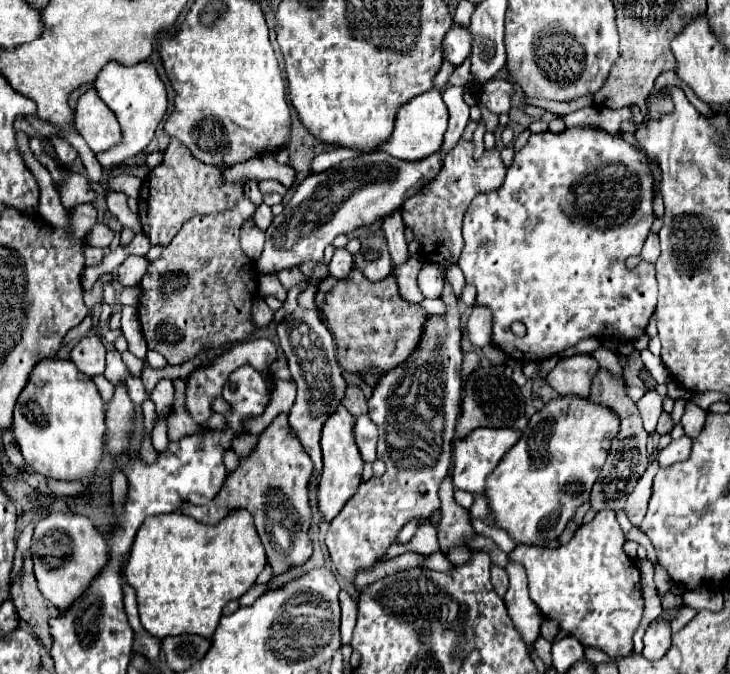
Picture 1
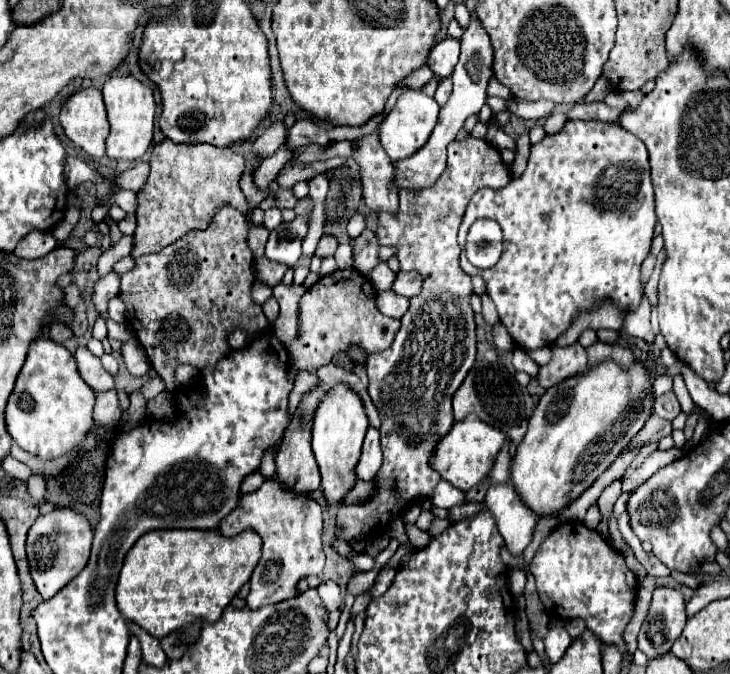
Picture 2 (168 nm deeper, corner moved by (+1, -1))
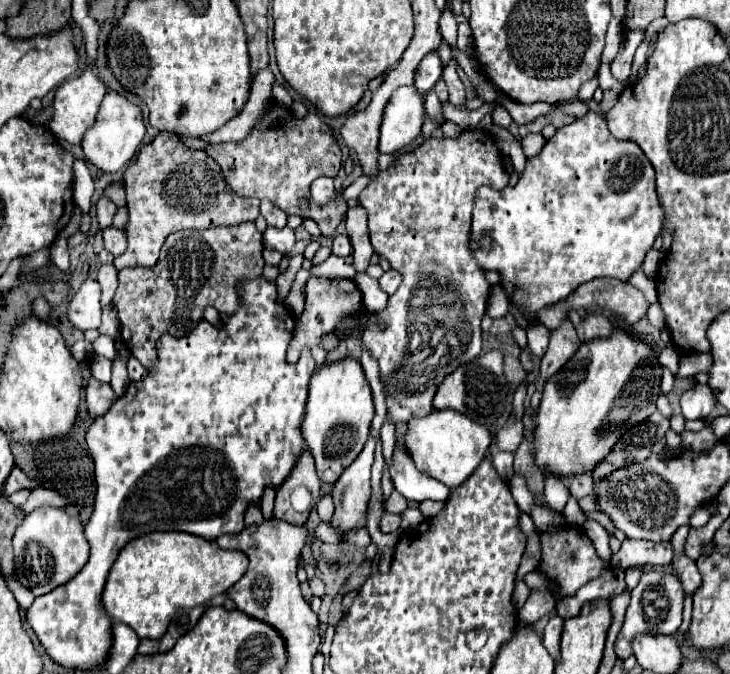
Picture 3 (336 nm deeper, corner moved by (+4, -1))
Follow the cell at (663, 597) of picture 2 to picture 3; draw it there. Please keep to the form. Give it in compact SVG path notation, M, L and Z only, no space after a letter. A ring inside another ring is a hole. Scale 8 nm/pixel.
M646 570L646 574L640 578L638 586L632 590L632 600L626 610L626 620L624 620L624 626L616 640L618 658L628 658L632 654L632 642L638 634L674 636L682 622L682 602L684 602L684 590L674 574Z

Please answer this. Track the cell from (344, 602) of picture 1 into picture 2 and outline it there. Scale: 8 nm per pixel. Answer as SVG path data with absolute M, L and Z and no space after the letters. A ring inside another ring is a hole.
M323 580L319 586L317 586L317 592L323 600L323 606L327 610L337 610L339 604L343 602L343 596L341 596L341 590L339 586L333 582L333 580Z

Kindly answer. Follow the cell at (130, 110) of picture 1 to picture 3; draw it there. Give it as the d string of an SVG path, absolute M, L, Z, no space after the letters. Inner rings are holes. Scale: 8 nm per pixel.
M108 90L104 100L102 100L102 104L100 104L100 110L98 110L98 116L96 116L96 124L90 128L90 132L86 132L86 136L82 140L82 148L84 148L86 160L96 164L100 170L118 172L138 152L144 134L146 134L146 126L142 122L140 106L132 104L122 94L118 94L114 90Z

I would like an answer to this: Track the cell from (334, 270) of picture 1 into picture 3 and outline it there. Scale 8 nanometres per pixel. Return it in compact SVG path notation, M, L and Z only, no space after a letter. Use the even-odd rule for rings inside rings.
M334 236L334 244L332 244L332 252L336 254L336 256L340 256L340 258L346 258L346 256L350 256L350 252L352 252L352 248L350 248L350 240L348 240L348 236Z

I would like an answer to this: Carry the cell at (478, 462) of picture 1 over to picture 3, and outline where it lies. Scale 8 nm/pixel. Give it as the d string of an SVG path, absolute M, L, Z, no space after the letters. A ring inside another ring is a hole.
M452 410L432 412L432 416L424 416L424 420L412 420L412 424L408 424L406 434L406 446L418 470L440 480L450 490L458 488L460 484L464 484L464 480L468 480L468 476L472 476L472 472L486 458L490 444L490 428L476 424L468 416Z

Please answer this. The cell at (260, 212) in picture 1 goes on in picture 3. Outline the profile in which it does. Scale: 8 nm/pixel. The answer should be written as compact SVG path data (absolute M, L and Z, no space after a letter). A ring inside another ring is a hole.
M264 200L264 202L260 204L260 210L262 210L262 216L266 218L268 226L274 226L274 228L284 228L284 226L286 226L286 218L288 218L288 216L286 216L280 208L272 206L272 202Z

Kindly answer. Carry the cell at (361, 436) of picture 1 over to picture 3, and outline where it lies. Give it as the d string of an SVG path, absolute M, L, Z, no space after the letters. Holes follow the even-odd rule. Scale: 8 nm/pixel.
M370 438L358 458L344 470L334 484L334 516L332 524L344 532L364 526L364 512L370 498L370 468L374 462L374 438Z

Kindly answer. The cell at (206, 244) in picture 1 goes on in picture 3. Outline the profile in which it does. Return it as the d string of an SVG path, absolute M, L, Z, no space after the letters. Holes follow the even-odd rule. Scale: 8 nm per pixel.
M254 222L170 234L154 266L122 268L118 272L118 290L112 304L118 310L124 344L144 368L154 368L158 360L156 342L164 334L190 334L202 320L206 306L214 306L224 314L236 312L242 300L238 284L260 278L262 268L262 232Z

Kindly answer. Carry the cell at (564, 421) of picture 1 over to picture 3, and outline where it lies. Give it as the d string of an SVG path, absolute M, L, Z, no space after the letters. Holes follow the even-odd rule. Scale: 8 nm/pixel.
M614 330L610 340L582 344L564 366L544 384L532 438L536 468L560 480L592 472L624 432L656 410L662 376L656 352L622 330Z

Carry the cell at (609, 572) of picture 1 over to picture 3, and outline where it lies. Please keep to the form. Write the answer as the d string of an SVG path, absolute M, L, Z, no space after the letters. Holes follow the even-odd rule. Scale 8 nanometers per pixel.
M566 526L558 532L546 532L540 534L540 560L536 566L536 572L546 576L550 582L558 586L560 598L574 596L584 584L588 584L594 578L600 578L608 570L606 562L598 556L592 540L586 536L582 528Z

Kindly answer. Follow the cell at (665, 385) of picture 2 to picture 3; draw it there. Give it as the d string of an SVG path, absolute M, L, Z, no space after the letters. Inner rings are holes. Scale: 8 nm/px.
M708 353L689 354L679 358L679 370L675 379L693 377L700 372L708 372L713 364L712 356Z

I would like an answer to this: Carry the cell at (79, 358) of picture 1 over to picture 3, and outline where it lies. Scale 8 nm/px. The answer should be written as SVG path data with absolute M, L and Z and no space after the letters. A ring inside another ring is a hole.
M90 378L86 382L86 406L92 418L100 418L108 408L114 404L116 396L106 382L98 382L96 378Z

